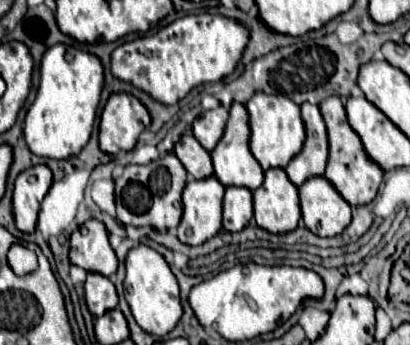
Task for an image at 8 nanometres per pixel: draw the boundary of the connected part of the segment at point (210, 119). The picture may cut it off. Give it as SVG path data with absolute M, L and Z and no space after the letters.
M220 105L218 109L212 111L204 111L192 125L194 129L194 137L200 141L200 145L208 151L212 151L216 147L216 143L220 141L222 133L224 133L224 125L228 119L228 111Z

